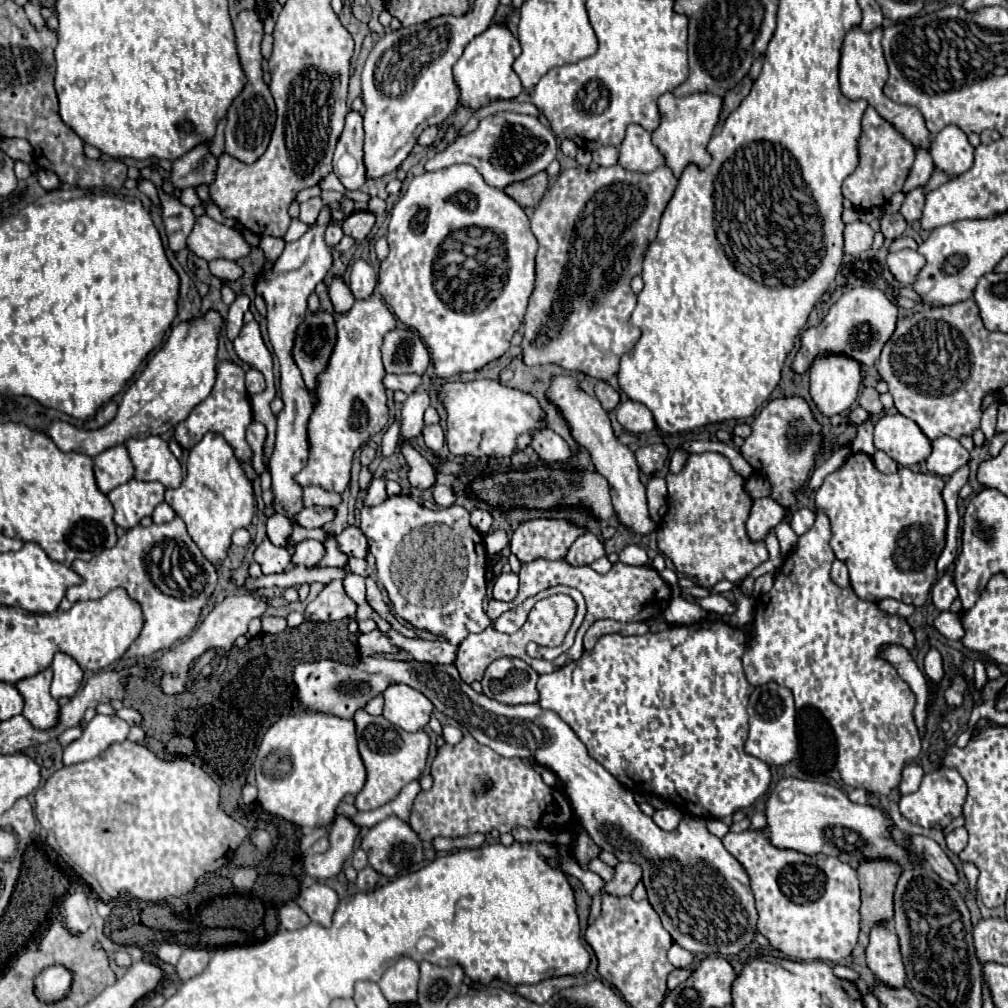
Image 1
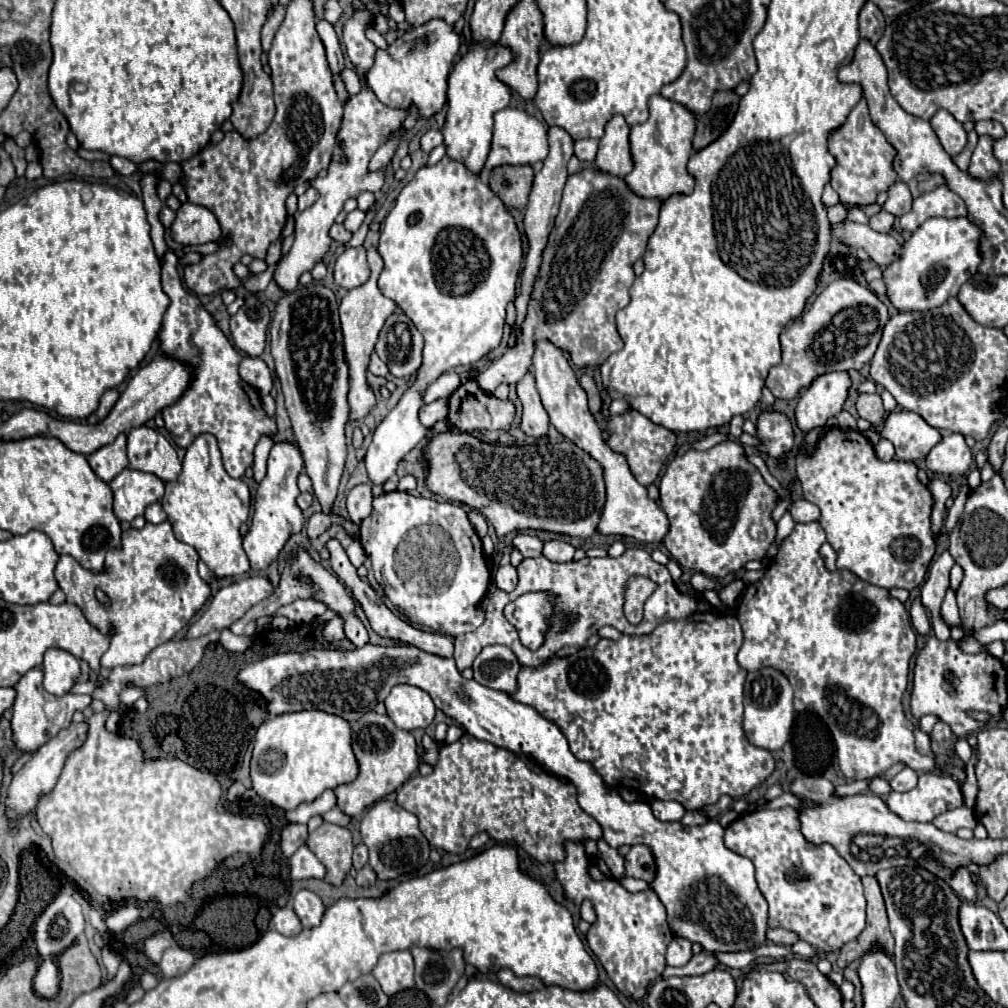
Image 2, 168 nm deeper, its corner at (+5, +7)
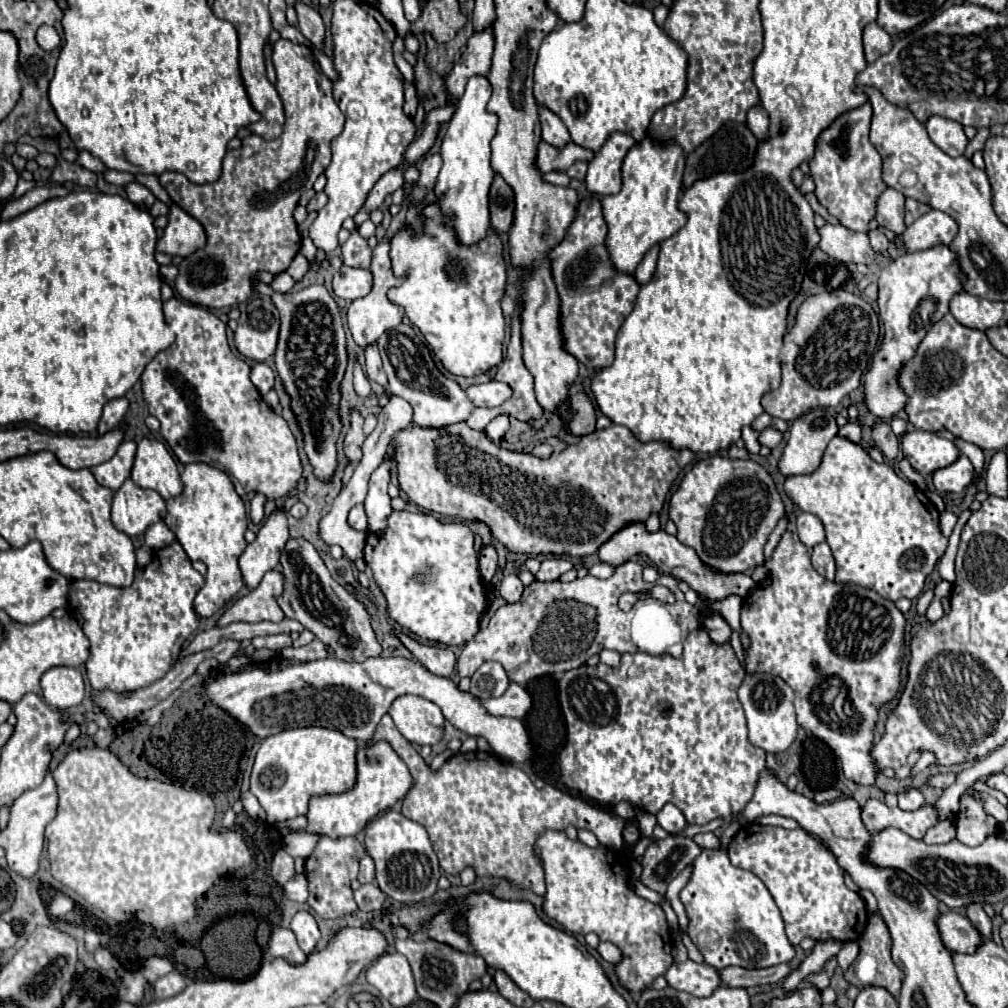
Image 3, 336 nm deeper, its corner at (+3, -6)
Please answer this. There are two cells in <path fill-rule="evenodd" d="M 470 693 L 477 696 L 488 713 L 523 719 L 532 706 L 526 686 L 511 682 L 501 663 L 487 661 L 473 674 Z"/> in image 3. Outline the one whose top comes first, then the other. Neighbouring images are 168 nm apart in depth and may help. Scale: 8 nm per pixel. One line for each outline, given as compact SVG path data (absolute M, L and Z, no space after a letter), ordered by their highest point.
M487 661L481 664L471 680L470 693L480 700L501 697L512 683L503 665L497 661Z
M512 682L501 697L490 697L481 703L492 715L523 719L531 709L532 699L526 686Z

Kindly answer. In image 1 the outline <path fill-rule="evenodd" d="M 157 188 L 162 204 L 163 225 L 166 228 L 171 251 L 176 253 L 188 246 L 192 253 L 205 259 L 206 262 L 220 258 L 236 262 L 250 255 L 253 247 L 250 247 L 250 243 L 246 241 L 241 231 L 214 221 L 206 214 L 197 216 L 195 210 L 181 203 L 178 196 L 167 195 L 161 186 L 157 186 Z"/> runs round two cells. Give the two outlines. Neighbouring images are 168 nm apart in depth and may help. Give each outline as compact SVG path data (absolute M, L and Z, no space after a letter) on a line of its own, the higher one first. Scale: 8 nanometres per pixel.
M157 186L161 200L163 225L168 236L171 251L179 252L187 246L188 235L197 219L195 210L180 202L178 196L167 195L161 186Z
M206 214L197 216L187 246L206 262L220 258L236 262L248 257L253 248L241 231L214 221Z

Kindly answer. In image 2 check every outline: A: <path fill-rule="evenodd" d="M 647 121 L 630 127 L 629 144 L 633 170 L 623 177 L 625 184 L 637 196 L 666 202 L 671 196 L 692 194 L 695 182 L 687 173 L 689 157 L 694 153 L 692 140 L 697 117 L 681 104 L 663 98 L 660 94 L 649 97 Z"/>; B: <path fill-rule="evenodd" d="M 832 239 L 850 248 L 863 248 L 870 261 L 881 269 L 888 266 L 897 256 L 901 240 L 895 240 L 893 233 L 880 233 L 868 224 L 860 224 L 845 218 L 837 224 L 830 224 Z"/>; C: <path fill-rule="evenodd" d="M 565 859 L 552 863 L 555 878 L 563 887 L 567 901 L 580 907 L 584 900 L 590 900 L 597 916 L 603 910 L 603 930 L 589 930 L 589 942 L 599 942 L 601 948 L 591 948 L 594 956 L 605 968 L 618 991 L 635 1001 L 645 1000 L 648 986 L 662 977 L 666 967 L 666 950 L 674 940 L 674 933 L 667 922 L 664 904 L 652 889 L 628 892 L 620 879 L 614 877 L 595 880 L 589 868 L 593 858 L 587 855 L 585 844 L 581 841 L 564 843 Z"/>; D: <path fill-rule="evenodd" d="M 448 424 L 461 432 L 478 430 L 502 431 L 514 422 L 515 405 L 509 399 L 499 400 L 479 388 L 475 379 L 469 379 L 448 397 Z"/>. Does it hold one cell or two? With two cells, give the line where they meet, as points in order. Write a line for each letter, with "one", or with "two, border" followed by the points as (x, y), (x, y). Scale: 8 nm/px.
A: one
B: one
C: one
D: one

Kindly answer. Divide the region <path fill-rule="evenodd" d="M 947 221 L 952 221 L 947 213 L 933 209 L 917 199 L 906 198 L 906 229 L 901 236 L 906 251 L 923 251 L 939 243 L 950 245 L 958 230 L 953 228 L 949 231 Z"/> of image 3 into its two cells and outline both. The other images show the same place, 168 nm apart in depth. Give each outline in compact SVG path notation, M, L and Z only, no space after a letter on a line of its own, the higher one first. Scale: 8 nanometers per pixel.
M906 198L906 209L905 209L905 223L906 226L912 225L916 219L919 219L921 215L925 215L931 211L931 206L917 201L917 199Z
M931 208L931 211L921 215L912 225L906 226L901 239L907 252L923 251L941 243L950 245L955 239L958 230L947 229L947 221L950 223L952 218L943 211Z

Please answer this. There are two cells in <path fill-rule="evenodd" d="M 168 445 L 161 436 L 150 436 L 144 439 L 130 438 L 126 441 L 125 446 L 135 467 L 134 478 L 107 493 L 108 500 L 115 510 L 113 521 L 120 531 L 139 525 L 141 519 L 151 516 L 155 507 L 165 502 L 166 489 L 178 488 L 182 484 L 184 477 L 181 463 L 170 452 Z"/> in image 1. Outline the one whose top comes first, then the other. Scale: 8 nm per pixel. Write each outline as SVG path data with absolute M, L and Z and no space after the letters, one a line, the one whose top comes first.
M161 436L130 438L126 441L137 481L162 483L166 489L178 488L182 484L184 477L181 463L170 452L168 445Z
M133 478L107 493L108 500L114 507L113 521L120 531L125 531L140 524L144 517L151 516L159 503L165 502L166 487L158 482L143 482Z

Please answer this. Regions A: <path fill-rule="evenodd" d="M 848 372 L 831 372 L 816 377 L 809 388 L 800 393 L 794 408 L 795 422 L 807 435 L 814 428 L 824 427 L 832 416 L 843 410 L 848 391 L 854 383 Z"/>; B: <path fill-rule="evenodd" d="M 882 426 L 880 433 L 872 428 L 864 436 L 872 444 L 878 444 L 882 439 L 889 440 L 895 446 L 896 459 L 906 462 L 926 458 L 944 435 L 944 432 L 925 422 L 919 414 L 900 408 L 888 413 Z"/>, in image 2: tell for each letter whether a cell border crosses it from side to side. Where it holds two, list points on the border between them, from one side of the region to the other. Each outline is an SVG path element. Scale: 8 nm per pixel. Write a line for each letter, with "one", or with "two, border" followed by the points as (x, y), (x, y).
A: one
B: one

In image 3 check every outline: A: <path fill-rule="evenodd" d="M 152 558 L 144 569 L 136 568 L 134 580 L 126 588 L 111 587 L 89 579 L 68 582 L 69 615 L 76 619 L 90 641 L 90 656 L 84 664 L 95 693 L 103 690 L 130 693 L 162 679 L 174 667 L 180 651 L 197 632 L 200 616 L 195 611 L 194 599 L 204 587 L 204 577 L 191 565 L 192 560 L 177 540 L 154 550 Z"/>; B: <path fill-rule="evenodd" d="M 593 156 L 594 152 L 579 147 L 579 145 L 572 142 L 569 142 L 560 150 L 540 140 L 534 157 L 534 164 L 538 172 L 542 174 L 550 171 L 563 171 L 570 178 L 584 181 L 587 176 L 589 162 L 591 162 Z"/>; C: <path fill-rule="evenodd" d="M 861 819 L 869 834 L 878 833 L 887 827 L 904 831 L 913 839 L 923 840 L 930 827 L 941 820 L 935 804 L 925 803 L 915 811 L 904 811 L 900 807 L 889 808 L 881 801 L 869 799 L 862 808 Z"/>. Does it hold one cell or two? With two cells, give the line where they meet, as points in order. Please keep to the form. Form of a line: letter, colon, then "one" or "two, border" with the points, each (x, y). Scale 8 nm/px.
A: one
B: two, border (588, 162), (578, 159), (566, 172)
C: one

